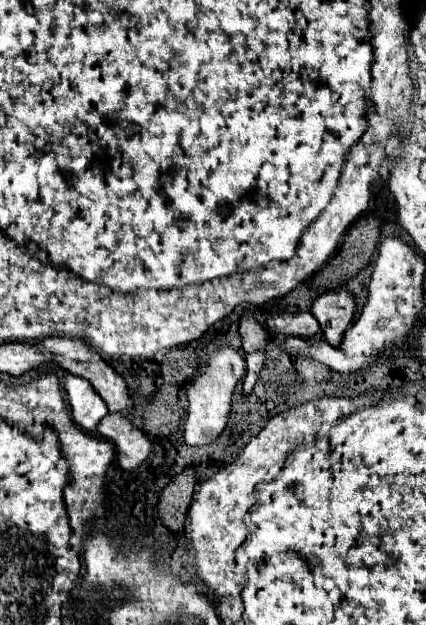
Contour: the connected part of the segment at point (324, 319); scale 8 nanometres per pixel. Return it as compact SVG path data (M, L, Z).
M334 291L320 295L314 301L310 313L318 319L322 337L330 345L338 347L354 315L354 295L348 291Z

